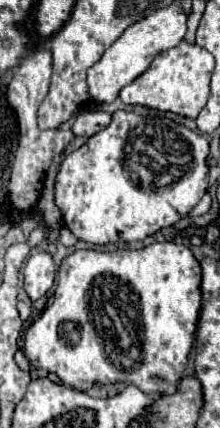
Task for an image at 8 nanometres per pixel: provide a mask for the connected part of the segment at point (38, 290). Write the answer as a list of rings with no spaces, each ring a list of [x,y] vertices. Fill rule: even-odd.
[[[38,251],[28,257],[24,267],[24,289],[32,301],[46,295],[54,283],[54,261],[46,251]]]

